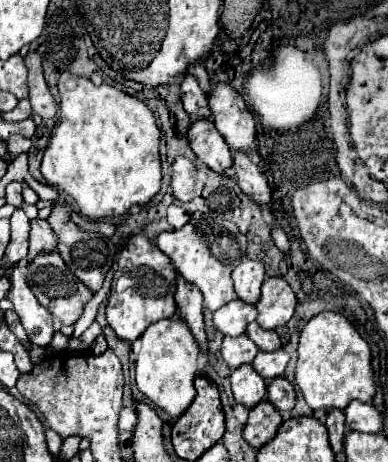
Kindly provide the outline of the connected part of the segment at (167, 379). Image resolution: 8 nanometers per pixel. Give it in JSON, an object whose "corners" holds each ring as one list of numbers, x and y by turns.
{"corners":[[180,317,160,319,152,323,140,337,142,347,136,359,136,387,144,393,154,405,164,409,172,419,180,417,192,403,194,391,194,377,196,377,196,357,200,353,198,341,188,329,186,321]]}

